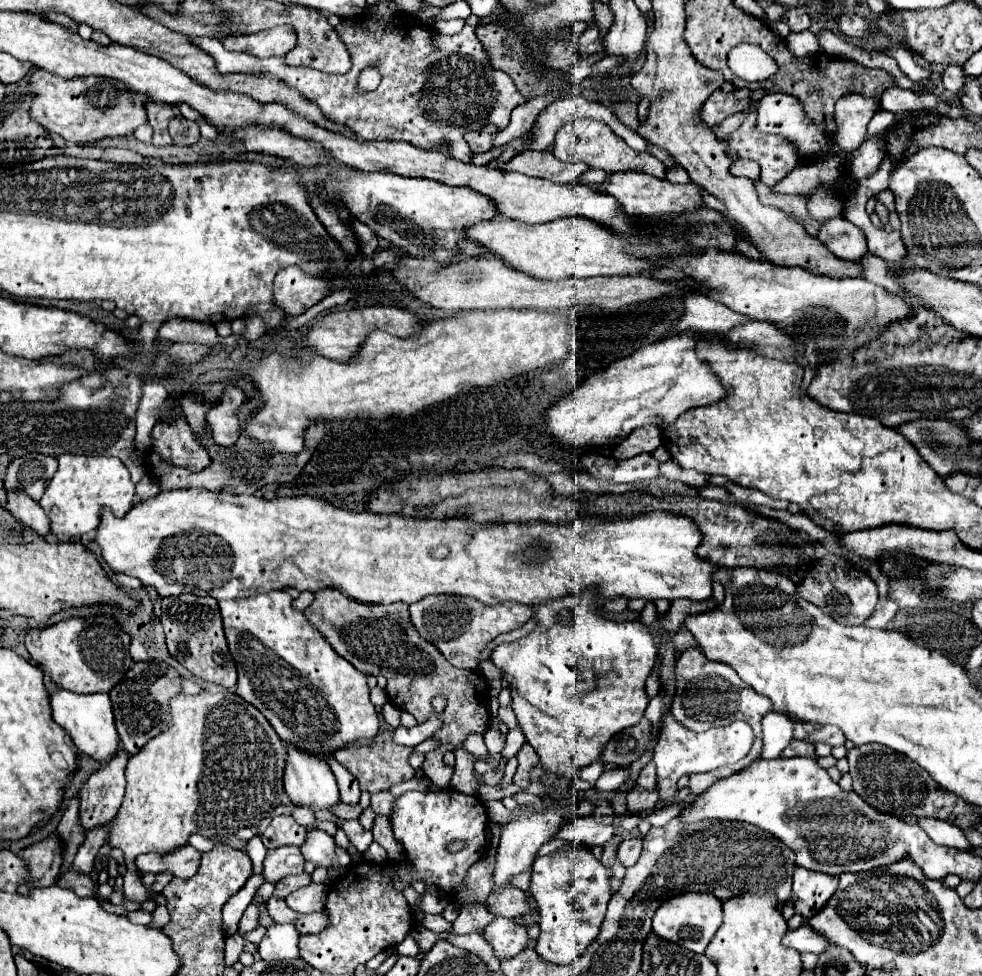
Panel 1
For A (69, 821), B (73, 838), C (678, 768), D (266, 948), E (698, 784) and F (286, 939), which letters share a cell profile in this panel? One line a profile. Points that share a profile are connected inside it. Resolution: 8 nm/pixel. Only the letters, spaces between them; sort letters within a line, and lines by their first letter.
A B
C
D F
E

